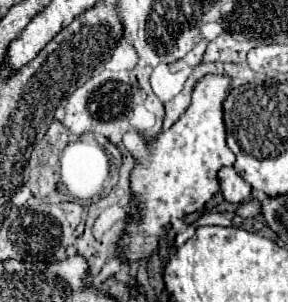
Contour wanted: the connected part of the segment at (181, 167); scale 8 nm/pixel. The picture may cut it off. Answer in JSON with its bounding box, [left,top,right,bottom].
[120,75,236,273]

